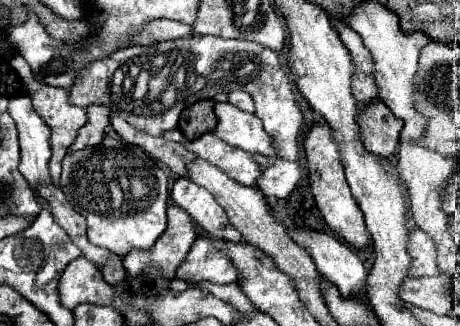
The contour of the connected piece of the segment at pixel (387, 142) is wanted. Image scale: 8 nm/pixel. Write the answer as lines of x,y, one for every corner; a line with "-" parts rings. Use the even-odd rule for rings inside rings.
380,102
380,106
368,106
364,118
360,118
360,124
364,126
364,144
372,150
372,154
382,158
396,156
404,122
400,122
384,106
384,102

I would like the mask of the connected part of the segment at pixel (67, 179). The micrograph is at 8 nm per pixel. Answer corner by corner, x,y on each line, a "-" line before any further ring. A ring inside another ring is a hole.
104,138
100,146
86,148
76,154
68,154
62,162
62,192
76,206
88,222
88,240
94,246
112,250
118,256
126,256
132,250
150,250
160,234
166,230
166,206
168,206
168,176
162,168
156,166
150,154
140,146
126,144
124,140

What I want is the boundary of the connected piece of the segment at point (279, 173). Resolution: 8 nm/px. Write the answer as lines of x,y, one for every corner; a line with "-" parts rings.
256,154
256,158
260,158
260,166
264,166
264,178
260,178
260,182
256,182
258,188
264,190
264,194
268,194
268,196
288,198
302,180
300,164
284,160
280,156
270,158
270,156

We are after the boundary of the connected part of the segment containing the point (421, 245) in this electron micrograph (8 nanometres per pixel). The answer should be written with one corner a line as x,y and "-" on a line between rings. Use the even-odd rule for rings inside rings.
414,230
408,248
412,254
412,274
416,276
440,274
440,268
436,264
436,244
430,238
430,234
424,234
424,230

